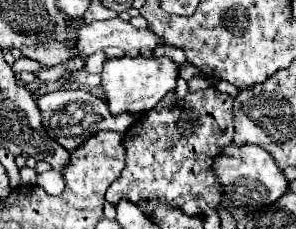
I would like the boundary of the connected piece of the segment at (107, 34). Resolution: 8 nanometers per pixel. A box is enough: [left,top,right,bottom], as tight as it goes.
[77,18,163,56]

